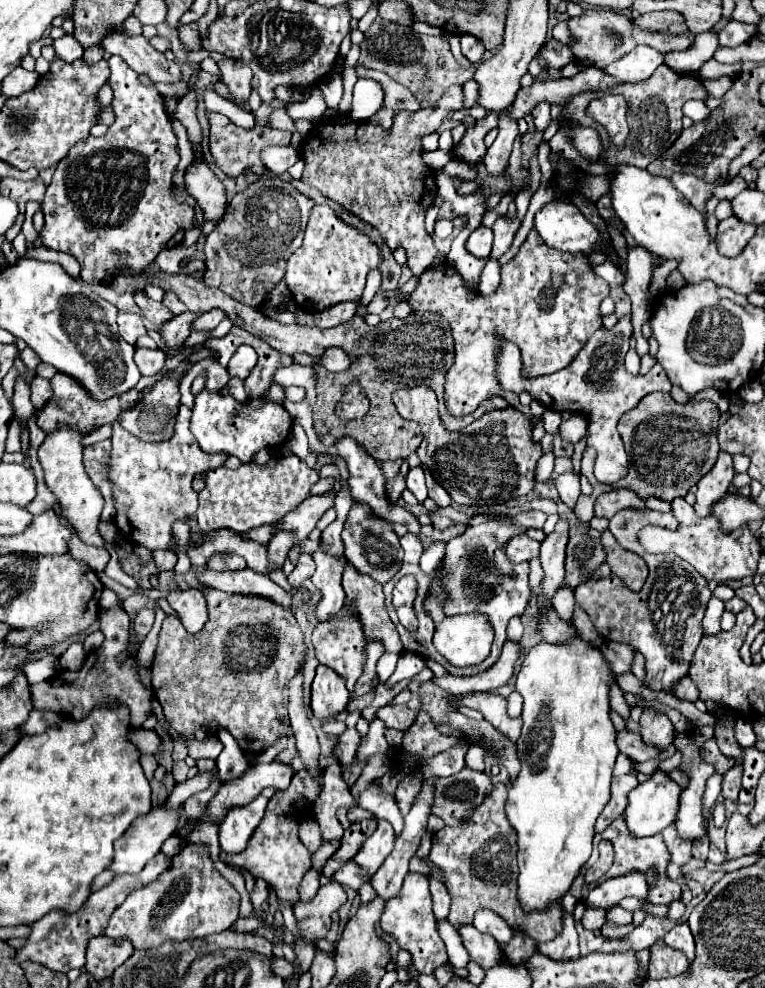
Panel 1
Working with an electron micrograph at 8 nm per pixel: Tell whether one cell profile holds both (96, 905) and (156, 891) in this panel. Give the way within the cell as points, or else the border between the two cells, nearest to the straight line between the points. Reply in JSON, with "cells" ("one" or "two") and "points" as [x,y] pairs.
{"cells":"two","points":[[104,935],[113,912],[125,902],[129,894],[148,886],[159,877],[159,874],[167,870],[171,865],[172,857]]}

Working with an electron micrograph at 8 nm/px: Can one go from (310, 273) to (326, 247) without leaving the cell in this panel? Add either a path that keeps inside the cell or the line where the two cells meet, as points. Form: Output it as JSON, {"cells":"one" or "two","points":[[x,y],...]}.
{"cells":"one","points":[[325,261]]}

